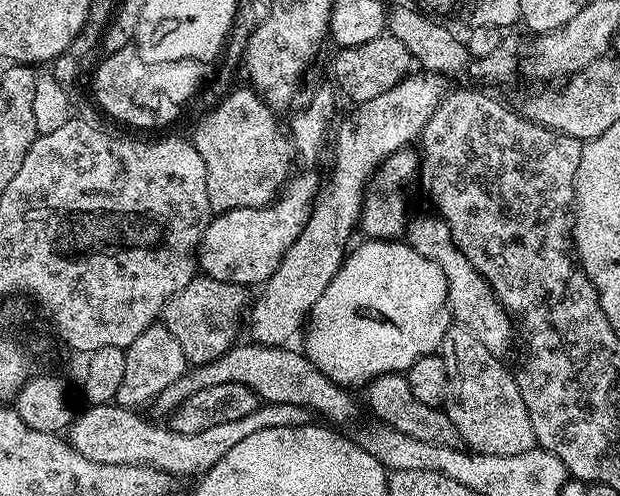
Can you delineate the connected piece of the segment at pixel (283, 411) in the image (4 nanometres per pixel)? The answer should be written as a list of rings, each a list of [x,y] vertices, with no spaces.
[[[116,402],[95,404],[84,409],[86,412],[76,417],[67,429],[68,444],[83,458],[104,464],[150,464],[174,475],[191,474],[199,478],[224,458],[243,438],[259,430],[275,426],[299,426],[308,424],[311,414],[306,408],[287,404],[260,403],[258,407],[236,422],[223,422],[220,426],[210,426],[199,434],[179,434],[172,427],[160,428],[152,419],[144,420],[140,411],[123,408]]]

